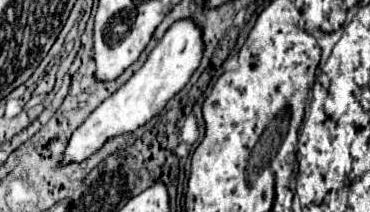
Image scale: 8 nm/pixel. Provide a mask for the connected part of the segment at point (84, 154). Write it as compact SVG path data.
M177 20L169 26L165 36L159 40L159 44L153 48L145 64L115 92L111 94L91 116L73 132L63 164L67 162L83 162L91 154L95 154L109 138L133 132L145 122L149 122L153 116L157 116L165 104L185 88L193 72L197 70L201 58L203 58L203 32L195 28L193 20Z

